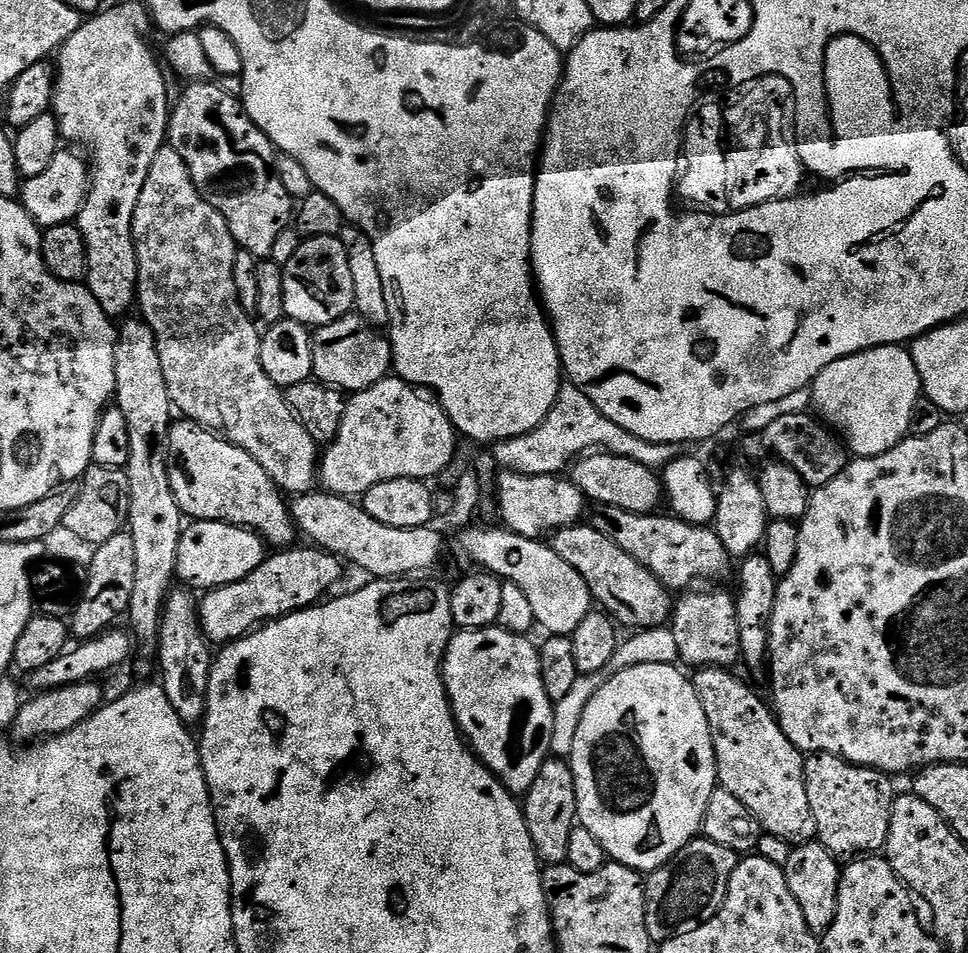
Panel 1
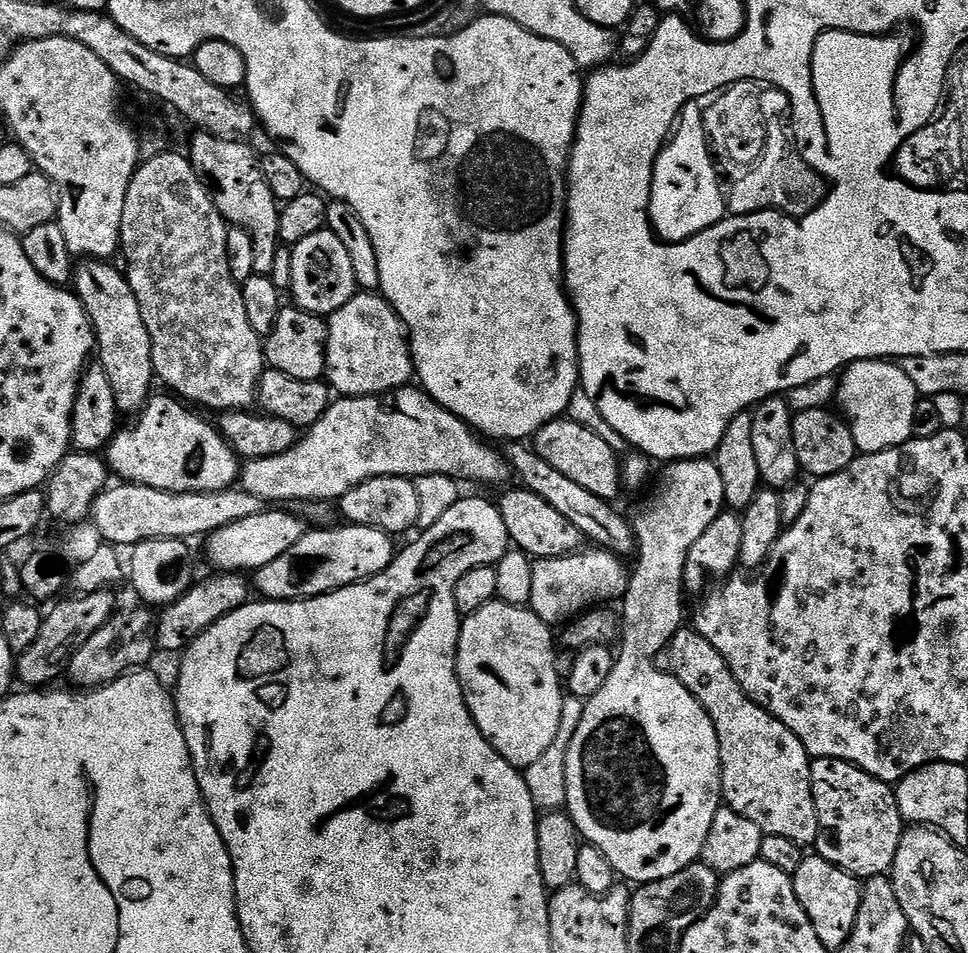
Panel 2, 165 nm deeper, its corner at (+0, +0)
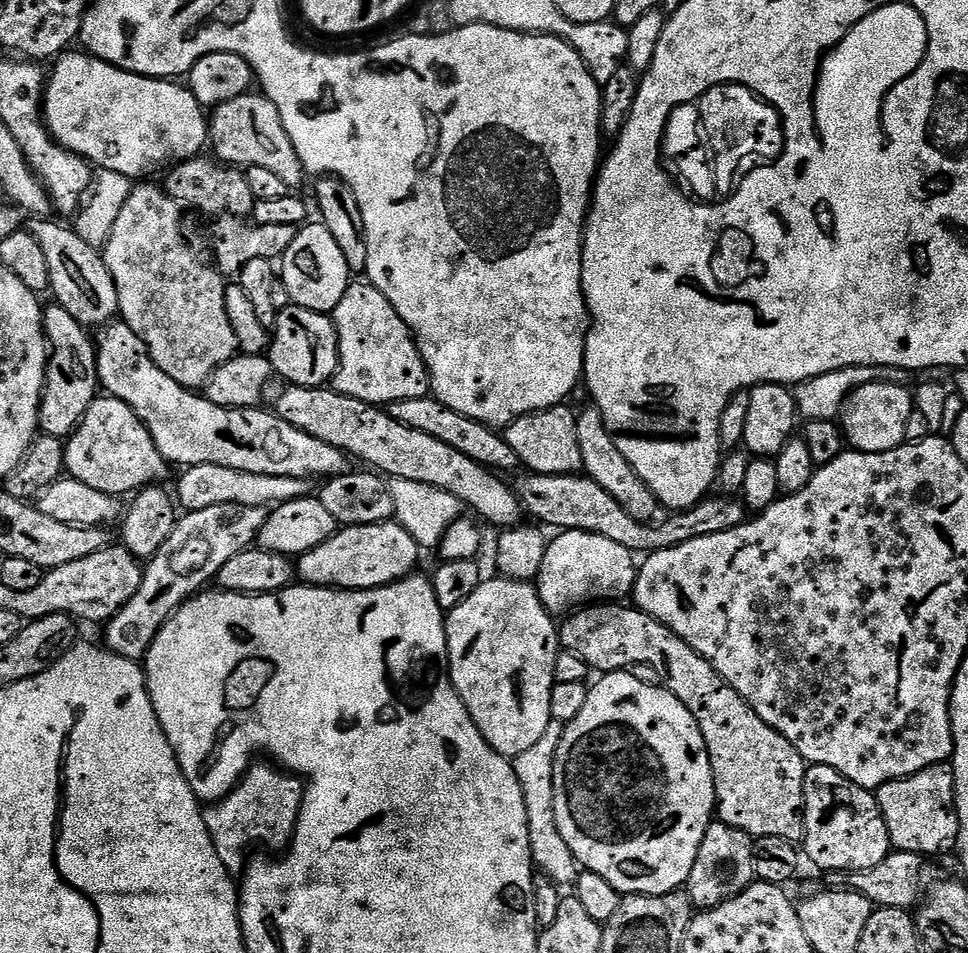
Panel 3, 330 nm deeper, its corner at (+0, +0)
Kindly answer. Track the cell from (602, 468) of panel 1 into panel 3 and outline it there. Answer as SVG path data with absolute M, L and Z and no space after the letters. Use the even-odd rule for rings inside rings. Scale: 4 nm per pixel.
M568 404L520 416L503 431L503 437L518 456L519 463L536 475L575 475L583 469L582 452L578 447L575 411Z

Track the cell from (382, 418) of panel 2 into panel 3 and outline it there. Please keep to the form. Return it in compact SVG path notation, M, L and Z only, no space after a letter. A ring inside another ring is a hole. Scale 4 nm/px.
M196 466L182 472L178 482L179 505L185 510L204 510L209 506L241 504L242 506L258 506L268 508L277 504L285 504L297 500L300 496L309 495L308 480L299 480L293 476L267 476L266 474L246 474L224 466Z

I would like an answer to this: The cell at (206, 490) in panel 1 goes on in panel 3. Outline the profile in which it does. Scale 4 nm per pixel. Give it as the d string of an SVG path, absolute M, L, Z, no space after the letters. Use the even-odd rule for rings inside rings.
M107 394L97 395L75 432L67 437L64 466L69 477L86 483L91 489L100 490L102 494L119 498L159 485L170 471L168 461L150 436L150 430L146 430L134 410L130 410L126 402Z

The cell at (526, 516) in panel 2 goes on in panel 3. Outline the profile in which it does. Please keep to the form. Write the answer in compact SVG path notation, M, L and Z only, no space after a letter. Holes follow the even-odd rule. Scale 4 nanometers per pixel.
M295 386L285 387L285 392L276 400L274 411L281 416L290 426L310 434L310 438L318 438L318 442L326 442L334 446L339 452L349 457L357 456L365 460L369 469L383 474L388 478L410 478L410 482L426 482L426 486L434 486L438 490L446 490L446 494L454 494L454 498L460 500L465 509L473 508L484 520L489 520L496 530L513 528L525 519L526 513L520 499L516 497L515 487L503 480L503 475L497 474L486 465L480 465L466 454L440 442L438 438L430 434L422 433L421 430L412 429L394 418L383 407L375 404L367 404L358 398L348 397L346 394L333 391L331 387L322 388L298 388Z

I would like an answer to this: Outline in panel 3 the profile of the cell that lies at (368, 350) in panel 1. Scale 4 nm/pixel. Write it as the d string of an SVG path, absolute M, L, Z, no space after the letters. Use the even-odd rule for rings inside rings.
M367 282L351 283L344 298L340 300L340 304L332 313L332 317L339 338L339 366L332 379L333 391L377 406L387 406L394 401L429 395L428 370L421 358L420 351L417 350L412 332L402 322L400 315L390 306L390 302L381 291Z

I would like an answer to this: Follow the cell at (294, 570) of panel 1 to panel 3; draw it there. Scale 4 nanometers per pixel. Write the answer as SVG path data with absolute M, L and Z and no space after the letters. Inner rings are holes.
M371 524L370 526L341 527L322 546L314 546L302 554L294 564L305 585L313 588L355 590L357 588L381 588L413 575L416 559L422 555L419 544L406 534L401 524Z

